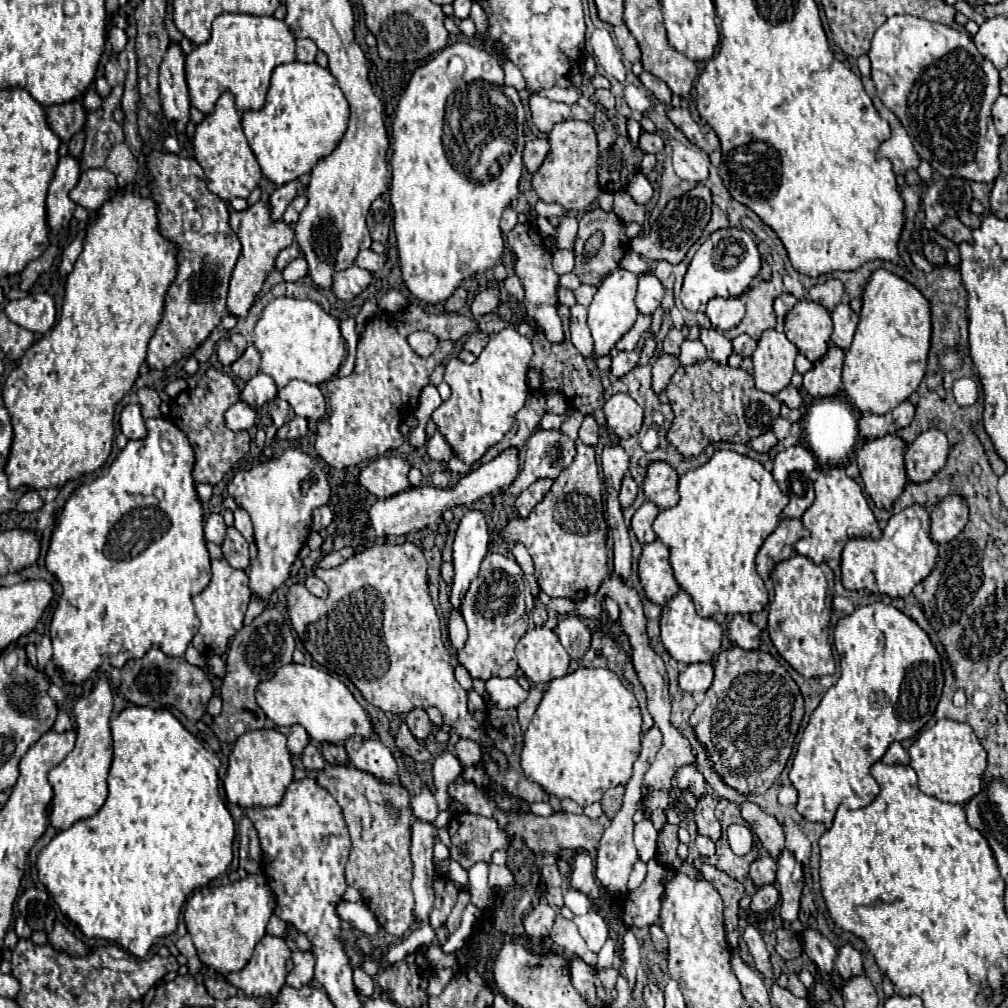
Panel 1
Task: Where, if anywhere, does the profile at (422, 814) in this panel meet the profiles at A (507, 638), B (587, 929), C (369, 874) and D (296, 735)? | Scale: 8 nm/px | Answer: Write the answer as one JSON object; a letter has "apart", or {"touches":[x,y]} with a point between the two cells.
{"A":"apart","B":"apart","C":{"touches":[410,808]},"D":"apart"}

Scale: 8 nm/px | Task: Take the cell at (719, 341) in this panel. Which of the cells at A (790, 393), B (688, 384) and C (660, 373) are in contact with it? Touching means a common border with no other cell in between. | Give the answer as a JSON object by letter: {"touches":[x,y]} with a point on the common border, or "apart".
{"A":"apart","B":{"touches":[716,362]},"C":"apart"}

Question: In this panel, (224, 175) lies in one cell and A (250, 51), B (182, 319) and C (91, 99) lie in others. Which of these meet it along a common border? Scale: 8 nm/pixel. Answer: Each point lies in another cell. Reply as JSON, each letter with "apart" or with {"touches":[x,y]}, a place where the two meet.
{"A":{"touches":[218,99]},"B":{"touches":[206,182]},"C":"apart"}

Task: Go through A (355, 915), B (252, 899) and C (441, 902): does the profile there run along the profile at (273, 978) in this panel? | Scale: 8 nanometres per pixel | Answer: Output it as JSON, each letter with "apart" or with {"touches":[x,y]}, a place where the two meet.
{"A":"apart","B":{"touches":[249,958]},"C":"apart"}

